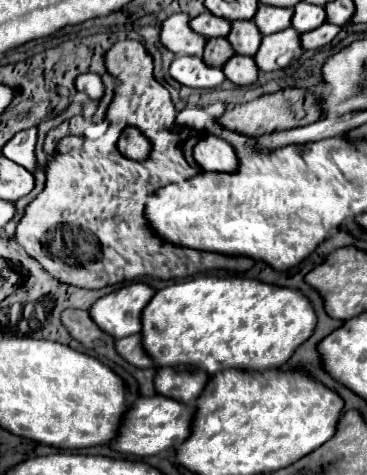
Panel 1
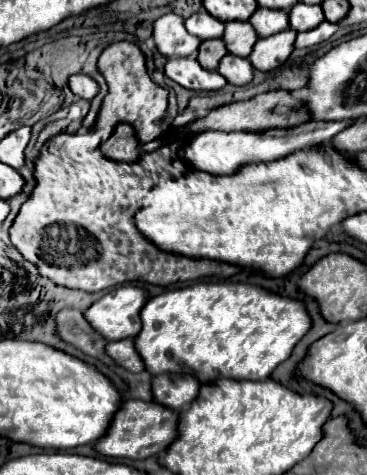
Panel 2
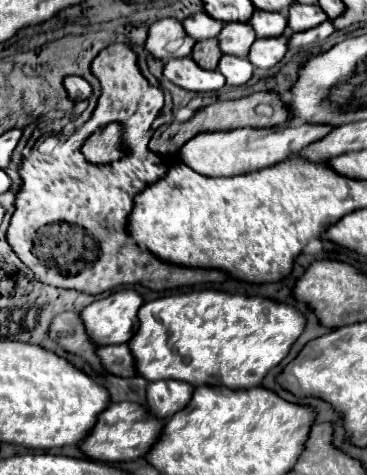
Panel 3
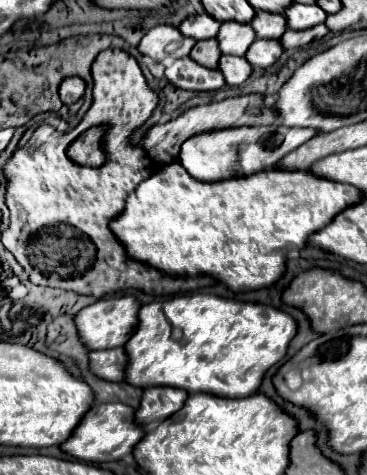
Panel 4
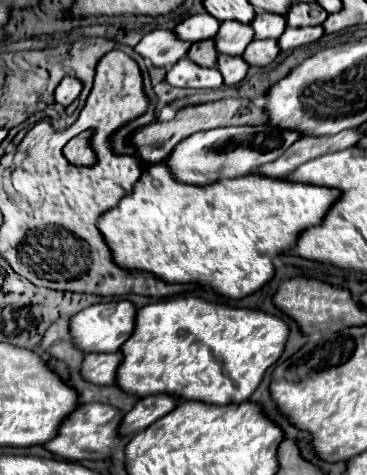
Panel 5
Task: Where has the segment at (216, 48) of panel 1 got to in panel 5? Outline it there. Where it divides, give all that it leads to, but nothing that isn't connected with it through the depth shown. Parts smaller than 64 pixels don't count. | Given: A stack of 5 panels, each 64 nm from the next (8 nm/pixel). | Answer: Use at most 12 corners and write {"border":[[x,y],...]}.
{"border":[[214,40],[194,42],[188,58],[198,66],[216,66]]}

